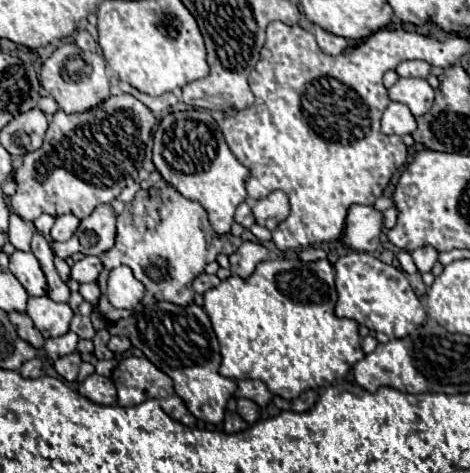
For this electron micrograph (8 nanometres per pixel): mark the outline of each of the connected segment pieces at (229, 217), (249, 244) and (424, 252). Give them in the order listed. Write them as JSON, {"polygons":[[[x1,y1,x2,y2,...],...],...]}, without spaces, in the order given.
{"polygons":[[[186,109,168,113,154,133,154,165,168,185,186,199,198,201,218,235,230,231,238,203,246,201,246,181,250,171,234,157,224,141,218,123,206,109]],[[244,241,240,245,240,249,228,257,230,259,230,271,232,271,232,275,248,279,252,275,252,271,256,269,256,265,260,261,266,261,268,257,270,255,268,255,268,249,264,245,254,243,254,241]],[[422,247,422,249,416,249,412,251,412,259,418,267,420,273,426,273,432,269,432,265,438,261,438,253,432,249,432,247]]]}

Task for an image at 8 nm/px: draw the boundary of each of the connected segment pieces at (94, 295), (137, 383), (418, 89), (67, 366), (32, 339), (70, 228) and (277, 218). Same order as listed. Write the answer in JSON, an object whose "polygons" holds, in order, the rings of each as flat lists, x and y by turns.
{"polygons":[[[84,283,84,285,80,285,80,293,82,293,82,297,91,303,93,308,98,308,98,300,100,297,100,288,96,283]],[[128,357,124,359,122,363,118,363,112,371,112,381,116,383,116,389,118,389,118,405,122,407,132,407,132,405,138,405,146,399,158,399,162,409,176,421,188,425,188,427,194,427,196,425,196,417,184,407,184,401,176,395,174,391,174,383,168,375,164,375,156,365,152,365,146,357]],[[400,77,390,89,388,97,392,101,404,103,414,117,424,115,434,103,434,89,428,85,426,79,406,79]],[[70,353,70,355,60,357,60,359,54,363,54,367,56,367,56,371,58,371,60,377,64,377,66,381,74,381,76,375,78,375,80,363,82,363,80,355,78,355,78,353]],[[18,311,8,313,8,317,10,317,12,325,16,327,18,335,20,335,24,341,28,341,32,347,36,347,36,349,40,349,40,351,42,351,44,337,40,335,40,331,36,331,36,327,34,327,32,319,30,319,26,313,18,313]],[[74,215,56,217,56,223,54,223,52,231,50,231,52,239,54,241,68,241,74,235,74,231,78,229,78,223,80,223,80,219,74,217]],[[274,191,264,199,258,199,252,203,252,213,256,217,256,223,274,231,280,221,284,221,290,213,290,203,284,191]]]}

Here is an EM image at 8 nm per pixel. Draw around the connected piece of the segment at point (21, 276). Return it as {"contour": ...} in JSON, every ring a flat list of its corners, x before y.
{"contour":[[16,249,10,255,8,269,22,283,22,287,28,291,28,295,34,295,34,297,46,295,48,283,42,273,42,267,40,267,38,259,32,255,32,251,18,251]]}

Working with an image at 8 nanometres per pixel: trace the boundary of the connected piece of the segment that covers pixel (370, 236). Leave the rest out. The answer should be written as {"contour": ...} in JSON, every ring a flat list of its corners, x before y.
{"contour":[[352,205,348,209,346,221,344,221,344,235,340,241,354,249,364,253,374,253,380,245,380,227,382,227,382,213,374,207,364,205]]}

